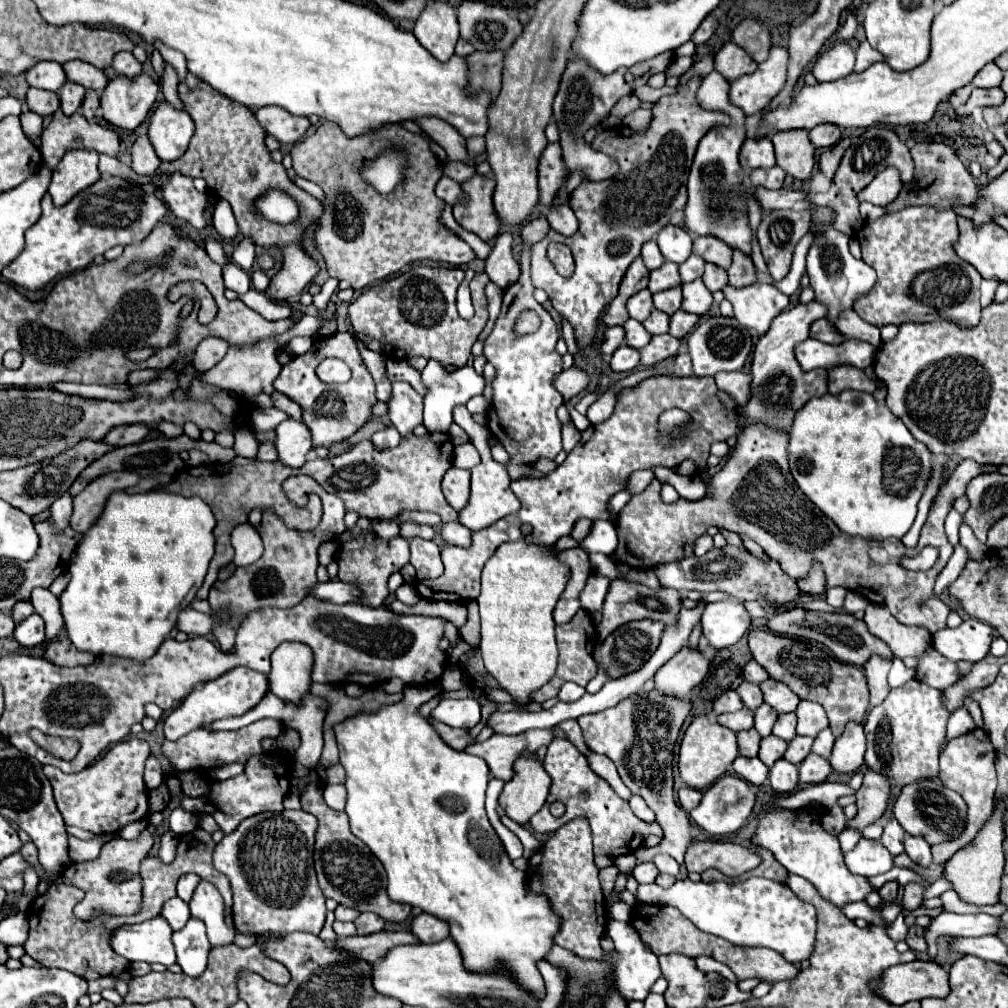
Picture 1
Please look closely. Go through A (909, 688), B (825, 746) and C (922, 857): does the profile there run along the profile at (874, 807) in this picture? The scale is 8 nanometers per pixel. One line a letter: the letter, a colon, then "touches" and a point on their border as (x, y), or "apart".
A: touches (884, 776)
B: apart
C: apart

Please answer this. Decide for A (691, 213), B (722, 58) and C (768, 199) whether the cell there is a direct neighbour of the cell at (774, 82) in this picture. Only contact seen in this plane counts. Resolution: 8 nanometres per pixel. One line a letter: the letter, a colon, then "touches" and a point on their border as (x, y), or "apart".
A: touches (733, 103)
B: touches (745, 74)
C: apart

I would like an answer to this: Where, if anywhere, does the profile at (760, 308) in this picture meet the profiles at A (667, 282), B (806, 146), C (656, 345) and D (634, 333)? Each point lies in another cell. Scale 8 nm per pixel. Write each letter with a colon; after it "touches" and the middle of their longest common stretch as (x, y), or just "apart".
A: apart
B: apart
C: apart
D: apart

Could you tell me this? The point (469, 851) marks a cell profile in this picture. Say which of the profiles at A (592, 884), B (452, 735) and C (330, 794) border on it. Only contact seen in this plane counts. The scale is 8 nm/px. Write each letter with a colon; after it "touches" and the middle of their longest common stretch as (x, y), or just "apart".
A: touches (547, 901)
B: touches (441, 737)
C: touches (346, 797)

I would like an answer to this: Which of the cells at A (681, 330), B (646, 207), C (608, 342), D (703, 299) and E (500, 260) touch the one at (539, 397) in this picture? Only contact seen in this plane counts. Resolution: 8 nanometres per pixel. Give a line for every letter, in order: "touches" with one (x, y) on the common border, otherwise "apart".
A: apart
B: touches (529, 257)
C: apart
D: apart
E: touches (516, 277)

